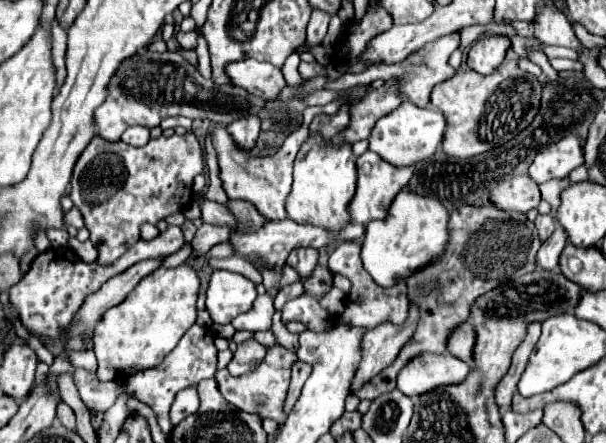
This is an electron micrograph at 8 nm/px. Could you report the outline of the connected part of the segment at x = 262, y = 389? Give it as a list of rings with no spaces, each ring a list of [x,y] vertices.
[[[276,343],[272,347],[266,347],[266,357],[262,359],[262,365],[258,365],[258,369],[254,369],[252,373],[232,377],[226,369],[222,369],[214,377],[216,377],[216,381],[220,385],[220,391],[222,391],[222,395],[226,397],[228,403],[232,403],[234,407],[238,407],[242,411],[256,413],[262,419],[266,419],[266,417],[274,419],[282,425],[286,421],[286,415],[284,415],[282,407],[284,407],[284,399],[286,399],[288,385],[290,385],[290,371],[292,371],[292,365],[296,363],[296,359],[298,357],[296,357],[294,351],[284,349],[282,345]]]

